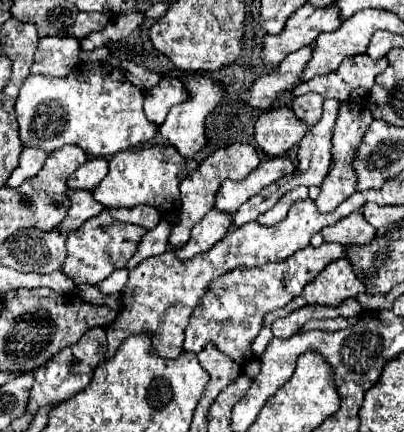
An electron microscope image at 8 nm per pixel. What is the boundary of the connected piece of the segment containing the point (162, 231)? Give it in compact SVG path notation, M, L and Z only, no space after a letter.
M161 219L155 229L147 231L147 235L143 237L143 241L139 243L139 247L135 251L135 257L129 259L127 269L135 269L147 257L153 257L153 255L159 255L159 253L169 251L171 247L167 245L167 235L171 235L171 229L173 229L173 225L167 225L167 221Z

